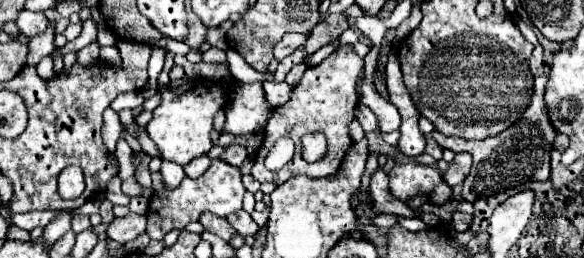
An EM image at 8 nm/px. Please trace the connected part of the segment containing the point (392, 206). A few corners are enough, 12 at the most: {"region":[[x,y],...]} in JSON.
{"region":[[376,171],[370,181],[374,213],[416,217],[388,189],[388,175]]}

